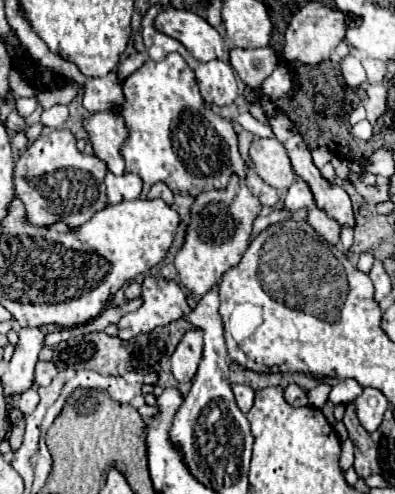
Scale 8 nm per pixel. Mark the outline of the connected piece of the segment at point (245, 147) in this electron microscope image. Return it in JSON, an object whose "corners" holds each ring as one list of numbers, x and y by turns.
{"corners":[[242,130,242,132,238,134,238,148,240,148,240,154,244,156,244,162,248,164,248,168,252,168,252,160,250,160,252,140,254,140,254,136,252,136,248,130]]}

